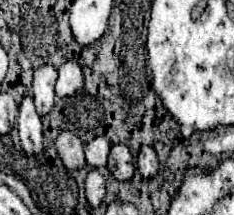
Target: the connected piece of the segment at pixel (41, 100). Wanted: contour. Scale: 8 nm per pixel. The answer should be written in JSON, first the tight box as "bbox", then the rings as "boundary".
{"bbox":[33,65,57,115],"boundary":[[[43,65],[35,69],[33,77],[33,101],[37,107],[39,115],[47,115],[55,103],[55,79],[57,79],[57,69],[51,65]]]}

